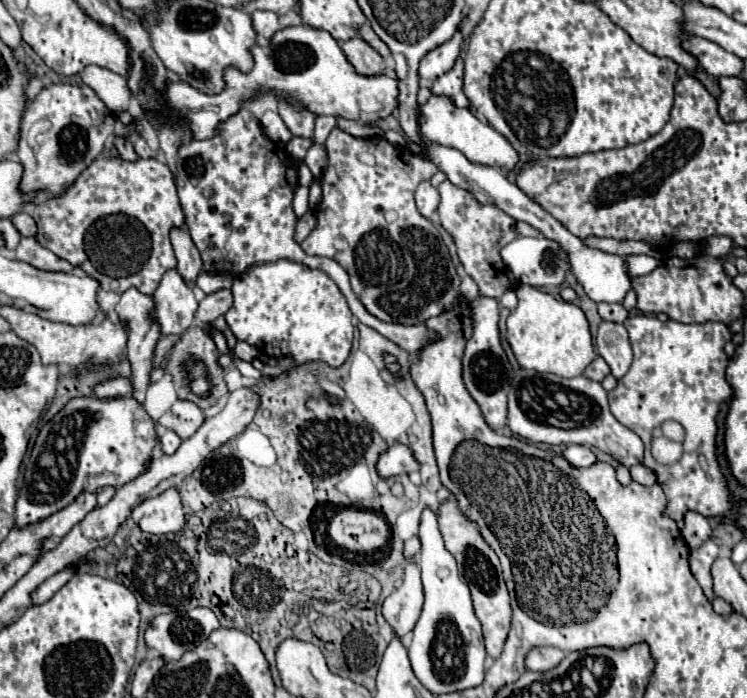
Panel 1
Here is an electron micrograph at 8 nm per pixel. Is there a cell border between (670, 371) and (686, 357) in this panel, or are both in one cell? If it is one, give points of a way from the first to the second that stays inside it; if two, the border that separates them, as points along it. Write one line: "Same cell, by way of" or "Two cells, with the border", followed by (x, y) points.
Same cell, by way of (678, 363)

